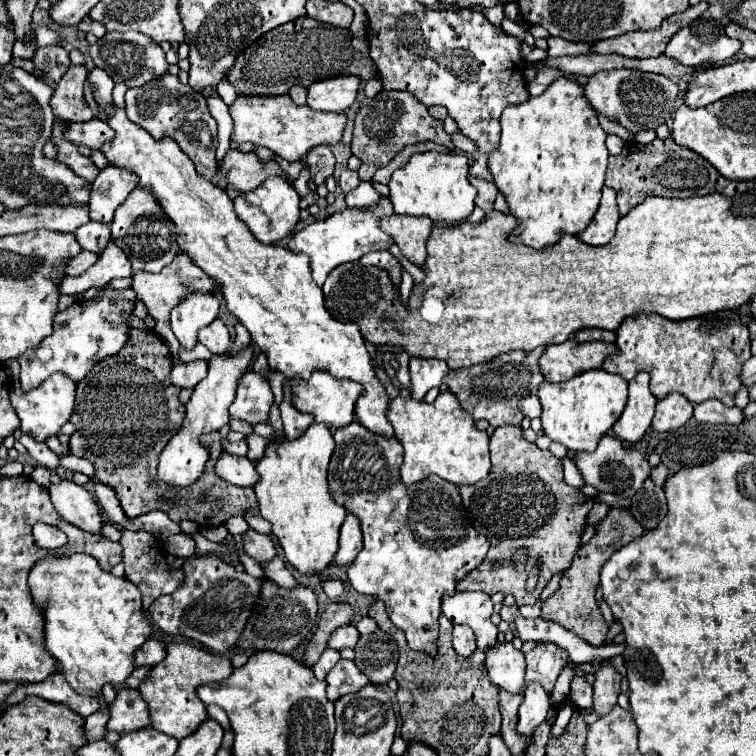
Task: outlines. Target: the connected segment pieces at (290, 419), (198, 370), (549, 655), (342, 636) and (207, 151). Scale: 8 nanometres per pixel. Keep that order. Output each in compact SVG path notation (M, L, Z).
M287 378L283 382L283 400L281 400L281 420L283 420L283 428L285 428L285 436L287 438L299 438L307 426L313 422L313 416L309 414L303 414L303 412L297 412L293 408L293 402L291 402L291 380Z
M193 360L193 362L175 362L171 368L171 382L179 388L195 388L207 376L207 362Z
M539 642L529 654L525 654L525 682L539 682L547 694L553 692L555 682L563 668L567 666L569 656L563 648L549 644L549 642Z
M343 626L343 628L337 628L333 634L331 634L331 640L329 640L329 648L335 648L335 650L341 650L341 648L355 648L359 640L359 632L355 626Z
M165 74L157 80L151 80L145 86L129 88L125 94L125 110L131 122L145 128L153 138L171 136L179 144L179 148L193 160L199 174L203 174L207 180L215 176L217 160L215 160L215 148L217 148L217 122L209 114L207 100L193 90L191 86L183 86L177 76Z

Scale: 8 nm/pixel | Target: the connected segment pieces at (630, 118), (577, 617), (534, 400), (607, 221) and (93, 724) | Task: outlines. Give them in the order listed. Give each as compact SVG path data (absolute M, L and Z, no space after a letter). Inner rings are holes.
M605 70L597 72L589 78L585 86L585 96L591 102L591 106L605 114L611 122L621 124L631 134L637 134L641 130L657 130L659 124L667 124L671 120L671 114L675 112L679 86L661 76L641 70Z
M615 506L609 508L607 515L595 526L595 529L596 533L591 538L591 542L583 544L577 550L577 554L573 558L573 564L563 572L559 590L555 594L551 594L547 600L543 600L541 618L561 624L563 628L575 632L579 638L583 638L591 646L601 646L609 628L607 628L607 624L601 616L599 606L595 604L595 590L597 590L597 584L599 584L599 570L611 558L613 552L617 552L621 546L629 544L631 540L639 538L645 530L641 528L641 524L633 518L633 514L627 508L615 508Z
M535 394L525 396L525 398L519 402L519 408L521 408L521 412L523 412L525 416L529 416L529 418L541 416L541 404L539 404L539 398L537 398Z
M603 188L603 198L599 204L599 210L595 212L591 224L579 234L579 238L585 244L593 246L603 246L607 244L617 230L619 222L619 206L617 206L617 194L611 188Z
M99 708L95 714L87 716L85 718L85 740L87 742L95 742L95 740L101 740L103 734L105 734L105 724L109 720L109 712L107 708Z

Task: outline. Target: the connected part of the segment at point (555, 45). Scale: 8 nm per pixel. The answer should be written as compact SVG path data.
M549 38L549 48L547 54L549 58L559 58L559 56L579 56L591 52L591 44L577 44L577 42L567 42L561 38Z

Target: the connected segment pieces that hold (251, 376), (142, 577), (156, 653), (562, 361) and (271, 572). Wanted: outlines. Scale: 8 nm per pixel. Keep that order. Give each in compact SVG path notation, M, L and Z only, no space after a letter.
M247 368L237 384L237 396L229 408L231 418L241 418L249 424L267 422L271 404L273 394L269 382L261 374Z
M121 530L121 546L123 546L123 564L125 564L125 576L141 590L143 594L143 610L147 610L153 600L165 594L173 594L181 584L183 584L183 568L171 568L165 560L165 548L163 544L153 538L149 532L131 532L131 530Z
M147 640L137 652L135 652L135 668L139 666L155 666L165 658L165 646L159 640Z
M573 338L563 344L549 344L539 358L541 372L551 382L565 382L581 372L601 368L603 360L617 352L617 344L577 342Z
M273 558L271 562L263 564L263 570L267 574L269 580L273 580L275 584L279 584L281 588L297 588L299 582L293 578L293 574L289 572L289 568L285 566L285 562L281 558Z

